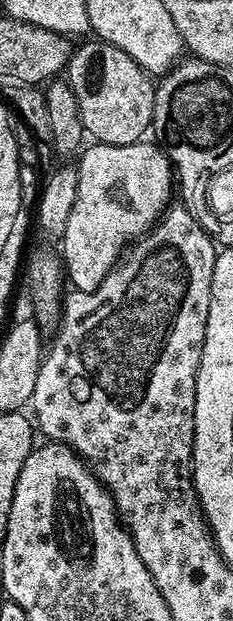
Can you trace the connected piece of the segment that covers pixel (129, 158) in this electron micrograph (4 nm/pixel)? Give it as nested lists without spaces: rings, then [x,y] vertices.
[[[146,140],[134,141],[128,145],[91,143],[91,146],[88,144],[78,154],[77,199],[73,199],[73,211],[69,211],[69,223],[65,223],[65,231],[61,238],[61,265],[65,270],[66,280],[70,284],[72,281],[75,289],[96,289],[123,256],[124,248],[142,237],[172,204],[173,166],[166,152],[158,144],[147,144]]]

